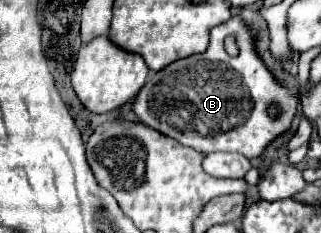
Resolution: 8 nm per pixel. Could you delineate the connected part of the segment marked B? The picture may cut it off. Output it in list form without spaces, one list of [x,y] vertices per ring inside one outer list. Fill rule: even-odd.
[[[231,17],[211,29],[211,43],[205,53],[185,57],[151,73],[133,103],[133,111],[141,123],[197,149],[203,155],[235,151],[247,159],[257,159],[273,139],[289,131],[291,121],[297,115],[299,97],[301,87],[281,85],[267,69],[257,51],[257,35],[249,23],[243,17]],[[227,35],[237,37],[237,57],[229,57],[223,49],[223,39]],[[271,103],[281,105],[281,119],[269,117],[267,107]]]

